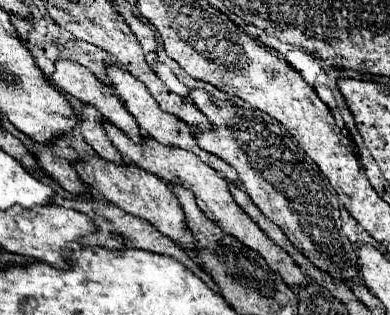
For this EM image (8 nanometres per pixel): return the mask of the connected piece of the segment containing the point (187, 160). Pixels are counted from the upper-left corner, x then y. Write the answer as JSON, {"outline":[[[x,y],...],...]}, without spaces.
{"outline":[[[105,120],[105,124],[103,124],[103,128],[105,128],[107,138],[113,142],[113,146],[119,150],[119,154],[121,154],[125,160],[129,160],[129,162],[141,166],[143,170],[147,170],[147,172],[151,172],[151,174],[155,174],[155,176],[159,176],[159,178],[163,178],[163,180],[167,180],[167,182],[171,182],[171,184],[181,184],[181,186],[189,188],[189,190],[195,194],[197,206],[199,206],[211,220],[215,220],[217,224],[221,224],[221,226],[225,228],[225,232],[229,232],[231,236],[239,238],[245,246],[249,246],[249,248],[253,248],[255,252],[259,252],[259,254],[267,260],[269,268],[273,268],[273,272],[281,274],[283,280],[285,280],[289,286],[305,286],[305,284],[307,284],[305,274],[301,272],[301,268],[297,268],[297,264],[291,260],[291,256],[289,256],[281,246],[273,244],[273,240],[269,240],[269,236],[265,236],[265,232],[261,232],[261,228],[259,228],[253,220],[249,220],[249,216],[247,216],[247,214],[241,210],[241,206],[233,200],[233,196],[231,196],[231,192],[229,192],[229,188],[227,188],[227,182],[225,182],[211,166],[207,166],[205,162],[201,162],[193,152],[181,150],[181,148],[177,148],[177,146],[159,144],[159,142],[157,142],[155,138],[151,138],[151,136],[141,136],[139,142],[133,142],[121,128],[117,128],[115,124],[111,124],[111,122],[107,122],[107,120]]]}

